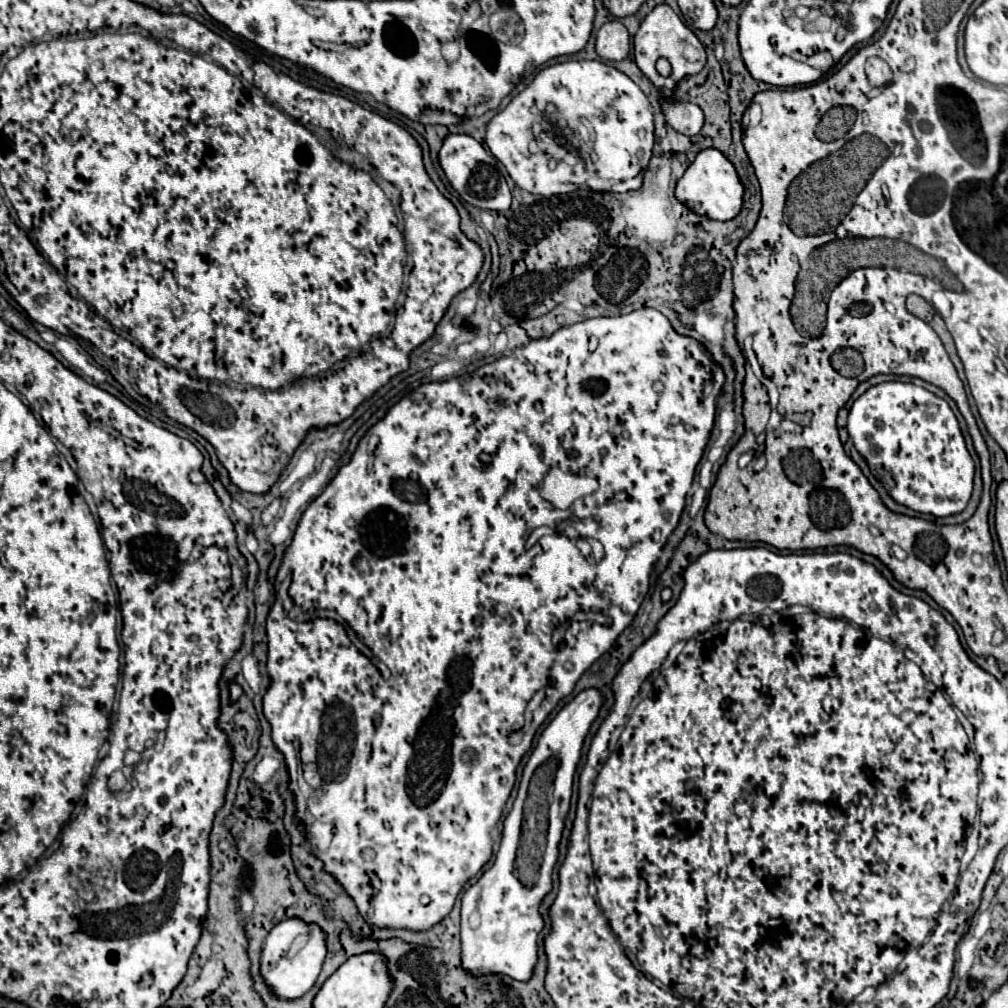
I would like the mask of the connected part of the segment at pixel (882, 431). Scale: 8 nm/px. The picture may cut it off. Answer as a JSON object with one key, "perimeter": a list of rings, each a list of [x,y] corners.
{"perimeter":[[[882,382],[868,388],[850,408],[848,414],[848,434],[858,448],[858,452],[872,466],[874,474],[888,472],[894,480],[890,486],[890,496],[922,514],[934,516],[950,516],[962,512],[972,496],[972,480],[974,480],[974,460],[966,450],[964,436],[960,432],[958,420],[948,406],[946,400],[934,396],[932,392],[906,384],[906,382]]]}

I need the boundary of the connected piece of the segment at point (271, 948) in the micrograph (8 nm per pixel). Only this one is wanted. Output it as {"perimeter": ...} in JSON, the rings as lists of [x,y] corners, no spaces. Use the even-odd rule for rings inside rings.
{"perimeter":[[[284,920],[276,924],[264,940],[260,976],[264,978],[266,986],[278,1000],[296,1000],[302,998],[316,982],[324,956],[326,956],[324,932],[318,926],[302,924],[302,920]]]}

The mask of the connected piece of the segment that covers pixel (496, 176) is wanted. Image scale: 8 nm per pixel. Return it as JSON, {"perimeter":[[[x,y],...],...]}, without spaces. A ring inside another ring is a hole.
{"perimeter":[[[450,134],[444,138],[444,144],[438,152],[440,166],[450,182],[450,186],[460,194],[460,198],[482,210],[508,210],[510,208],[510,190],[502,178],[496,158],[482,148],[478,140],[468,134]]]}

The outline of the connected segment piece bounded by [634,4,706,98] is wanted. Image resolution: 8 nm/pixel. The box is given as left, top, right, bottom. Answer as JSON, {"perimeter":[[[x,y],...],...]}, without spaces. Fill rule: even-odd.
{"perimeter":[[[660,4],[656,6],[640,24],[636,36],[634,36],[634,60],[638,64],[638,68],[642,70],[642,74],[666,96],[666,98],[672,98],[676,94],[676,84],[684,78],[684,76],[692,76],[692,74],[698,74],[704,64],[706,64],[706,52],[704,52],[704,46],[700,44],[700,40],[694,36],[694,32],[676,16],[676,12],[666,6],[666,4]],[[664,56],[670,60],[672,64],[672,74],[666,76],[666,78],[660,78],[660,74],[656,72],[654,64],[656,60]]]}

